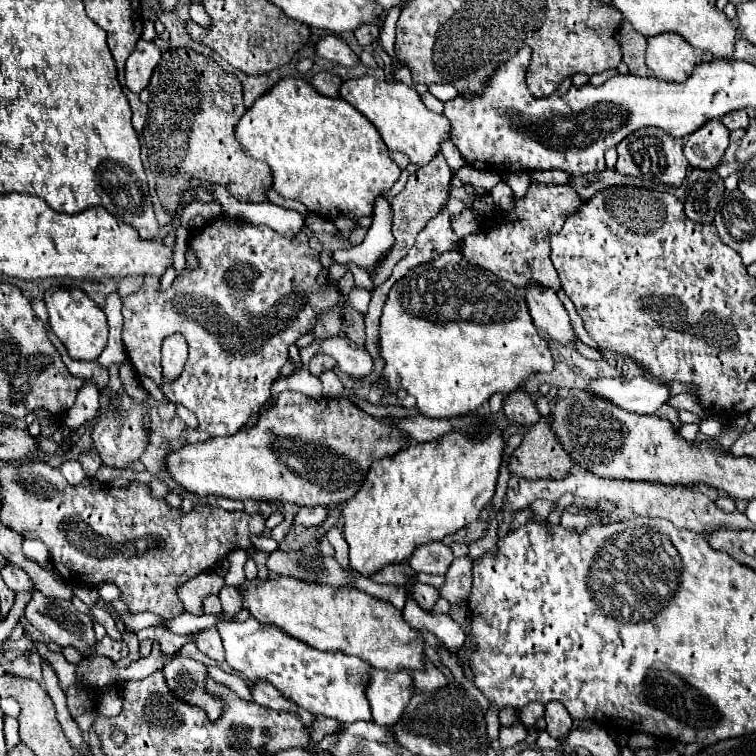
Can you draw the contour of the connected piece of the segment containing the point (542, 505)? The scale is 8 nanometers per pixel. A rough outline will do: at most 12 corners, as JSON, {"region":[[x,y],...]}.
{"region":[[538,499],[530,506],[532,519],[543,523],[554,503]]}

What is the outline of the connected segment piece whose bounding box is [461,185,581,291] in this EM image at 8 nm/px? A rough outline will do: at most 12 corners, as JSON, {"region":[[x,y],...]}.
{"region":[[531,185],[495,209],[465,259],[503,281],[559,289],[549,241],[581,205],[569,185]]}

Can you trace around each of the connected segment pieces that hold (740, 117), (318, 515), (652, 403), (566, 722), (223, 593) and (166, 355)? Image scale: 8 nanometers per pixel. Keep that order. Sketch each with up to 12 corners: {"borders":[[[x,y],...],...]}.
{"borders":[[[743,109],[725,115],[721,121],[729,131],[749,125]],[[325,505],[301,507],[295,523],[323,525],[331,509]],[[651,377],[595,379],[589,391],[639,415],[671,399]],[[561,703],[545,707],[547,733],[565,739],[573,721]],[[223,587],[223,613],[235,617],[243,609],[235,587]],[[181,335],[163,341],[163,381],[175,381],[187,361]]]}

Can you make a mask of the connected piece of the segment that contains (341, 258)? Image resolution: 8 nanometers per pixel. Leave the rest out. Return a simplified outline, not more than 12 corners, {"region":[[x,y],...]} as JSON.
{"region":[[375,199],[373,225],[361,245],[331,253],[337,263],[371,271],[393,247],[391,207]]}

